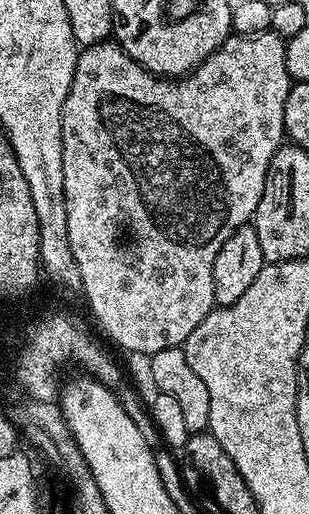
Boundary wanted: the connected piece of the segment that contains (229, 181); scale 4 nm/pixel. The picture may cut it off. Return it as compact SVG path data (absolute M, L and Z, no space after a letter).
M272 28L264 30L262 34L247 34L244 36L230 36L222 46L215 52L211 52L211 56L207 56L199 63L196 70L186 74L180 78L163 78L159 74L152 74L147 68L143 68L135 60L131 60L131 56L127 56L127 52L122 46L117 45L116 41L106 40L97 42L94 46L84 47L77 55L77 67L75 68L75 76L71 80L71 88L67 92L67 100L63 104L63 116L61 117L61 151L63 152L63 188L65 189L65 199L67 200L67 236L71 239L71 252L75 256L75 264L79 264L79 276L81 277L81 290L85 298L89 301L89 310L93 313L95 321L101 325L101 330L114 342L117 346L122 346L125 350L130 350L133 354L145 354L151 356L155 352L163 352L163 348L175 348L176 346L184 347L187 336L191 336L191 332L195 332L195 328L199 328L199 324L203 324L203 320L212 310L215 309L213 301L213 269L215 268L215 256L219 252L219 248L223 248L223 242L231 237L236 230L246 225L252 219L255 208L259 204L259 196L263 196L263 184L267 180L267 168L271 164L271 156L275 156L275 152L283 144L285 133L285 105L287 104L287 96L291 79L287 72L287 52L285 51L286 39L277 34Z

